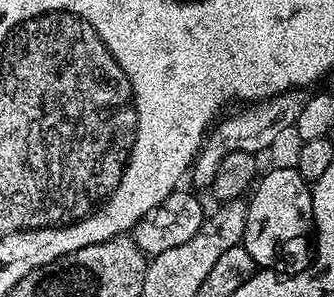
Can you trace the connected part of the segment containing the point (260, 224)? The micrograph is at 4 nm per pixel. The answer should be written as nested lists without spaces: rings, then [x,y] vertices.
[[[293,165],[278,166],[259,177],[246,202],[242,237],[242,245],[246,247],[248,256],[252,256],[255,267],[282,272],[307,265],[316,242],[311,189],[311,183],[306,182]]]

